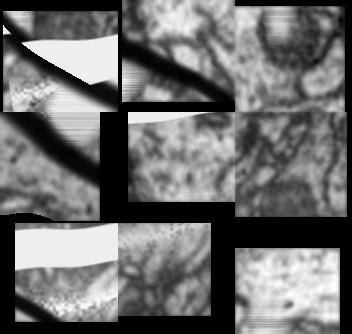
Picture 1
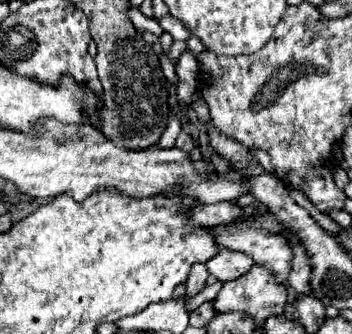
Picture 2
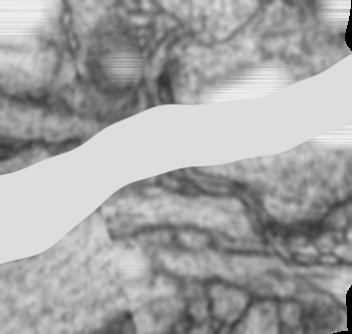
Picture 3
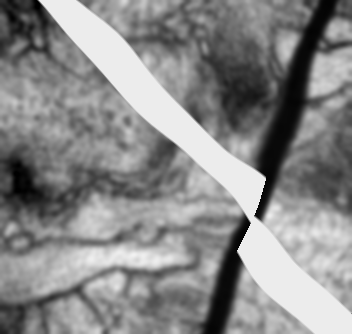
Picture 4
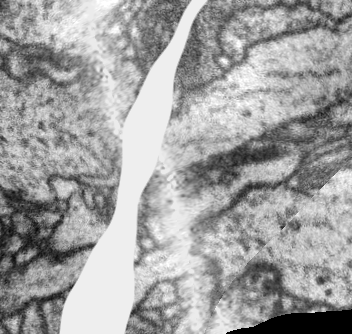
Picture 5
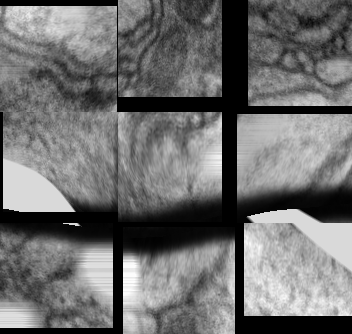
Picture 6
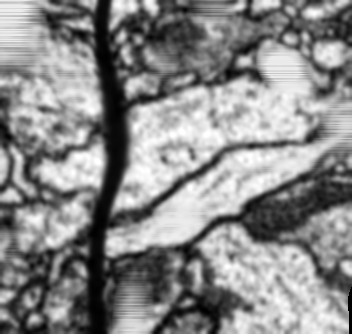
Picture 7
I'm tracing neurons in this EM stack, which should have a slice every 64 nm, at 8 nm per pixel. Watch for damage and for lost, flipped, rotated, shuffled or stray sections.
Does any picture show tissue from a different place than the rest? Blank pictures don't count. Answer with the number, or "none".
none

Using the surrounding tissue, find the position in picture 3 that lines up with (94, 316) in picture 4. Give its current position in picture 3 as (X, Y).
(237, 326)

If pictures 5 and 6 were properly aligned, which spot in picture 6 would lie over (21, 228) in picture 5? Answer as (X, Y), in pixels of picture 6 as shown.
(4, 237)

